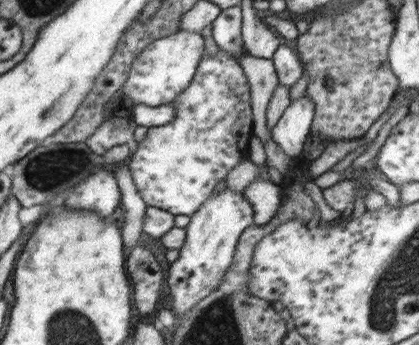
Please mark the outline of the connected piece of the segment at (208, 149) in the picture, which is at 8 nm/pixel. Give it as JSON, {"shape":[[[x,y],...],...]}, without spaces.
{"shape":[[[219,48],[214,55],[203,54],[189,86],[170,103],[174,105],[174,118],[168,124],[150,127],[127,162],[138,192],[148,206],[159,207],[173,216],[194,215],[223,185],[226,175],[249,158],[248,145],[254,129],[251,98],[242,65],[231,53]]]}

